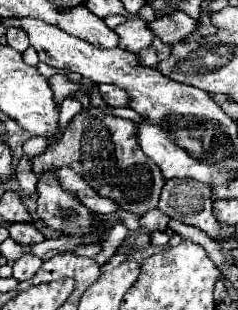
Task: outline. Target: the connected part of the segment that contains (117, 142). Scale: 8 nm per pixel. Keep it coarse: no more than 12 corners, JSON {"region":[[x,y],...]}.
{"region":[[94,105],[32,157],[70,165],[124,211],[158,205],[164,177],[138,125]]}

